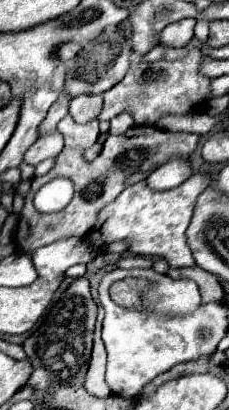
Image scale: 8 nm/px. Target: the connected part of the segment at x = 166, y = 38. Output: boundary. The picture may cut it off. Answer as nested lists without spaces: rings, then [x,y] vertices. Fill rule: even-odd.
[[[185,18],[181,22],[173,22],[173,24],[165,26],[165,32],[159,34],[159,44],[173,46],[173,48],[187,46],[189,40],[193,38],[193,28],[195,28],[195,20],[193,18]]]

